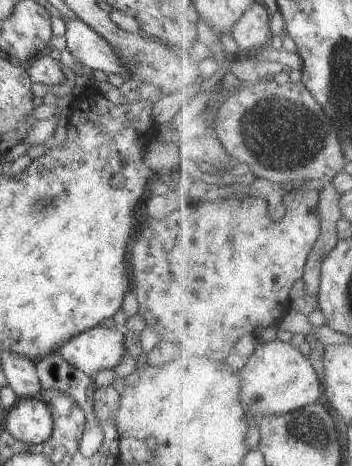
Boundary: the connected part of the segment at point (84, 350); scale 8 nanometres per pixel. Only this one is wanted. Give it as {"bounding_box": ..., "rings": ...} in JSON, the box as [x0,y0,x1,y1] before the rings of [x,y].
{"bounding_box":[56,325,125,377],"rings":[[[99,325],[71,337],[56,353],[75,369],[95,377],[103,369],[117,367],[124,357],[125,337],[120,327]]]}

